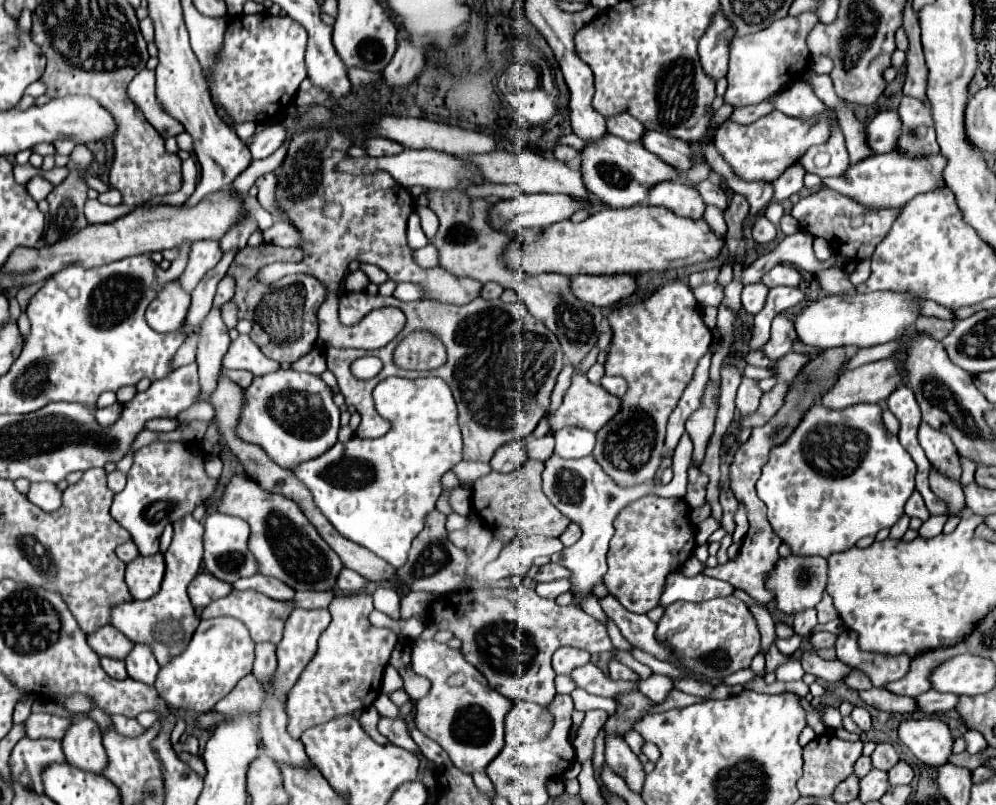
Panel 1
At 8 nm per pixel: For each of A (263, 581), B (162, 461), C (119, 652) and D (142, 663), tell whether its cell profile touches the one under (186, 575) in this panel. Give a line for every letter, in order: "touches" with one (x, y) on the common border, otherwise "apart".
A: apart
B: touches (180, 518)
C: touches (122, 632)
D: touches (151, 652)

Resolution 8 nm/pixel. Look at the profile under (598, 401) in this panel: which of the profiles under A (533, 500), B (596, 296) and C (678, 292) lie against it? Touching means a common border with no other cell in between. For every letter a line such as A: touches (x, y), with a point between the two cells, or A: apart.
A: apart
B: apart
C: touches (611, 416)

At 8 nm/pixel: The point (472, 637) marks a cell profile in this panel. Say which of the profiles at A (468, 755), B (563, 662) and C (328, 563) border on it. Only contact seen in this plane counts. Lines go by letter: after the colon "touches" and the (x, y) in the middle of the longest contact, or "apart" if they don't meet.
A: touches (484, 676)
B: touches (565, 646)
C: apart

